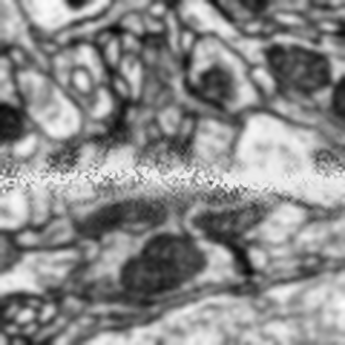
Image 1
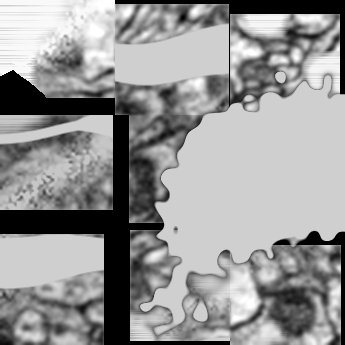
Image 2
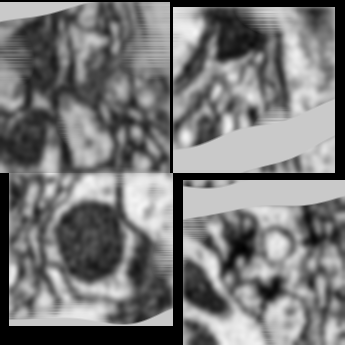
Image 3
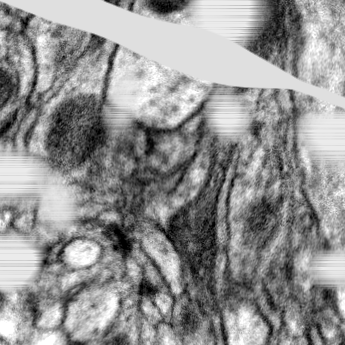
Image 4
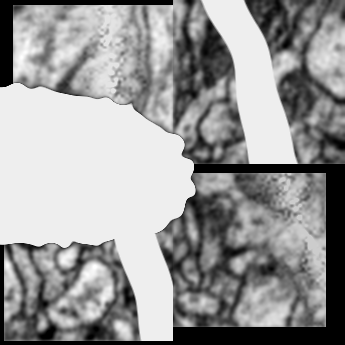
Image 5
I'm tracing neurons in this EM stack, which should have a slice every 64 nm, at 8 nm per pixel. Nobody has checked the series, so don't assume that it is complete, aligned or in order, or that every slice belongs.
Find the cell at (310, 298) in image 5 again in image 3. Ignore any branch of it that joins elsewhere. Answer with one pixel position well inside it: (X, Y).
(136, 131)

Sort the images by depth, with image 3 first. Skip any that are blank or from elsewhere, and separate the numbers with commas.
3, 4, 2, 1, 5

